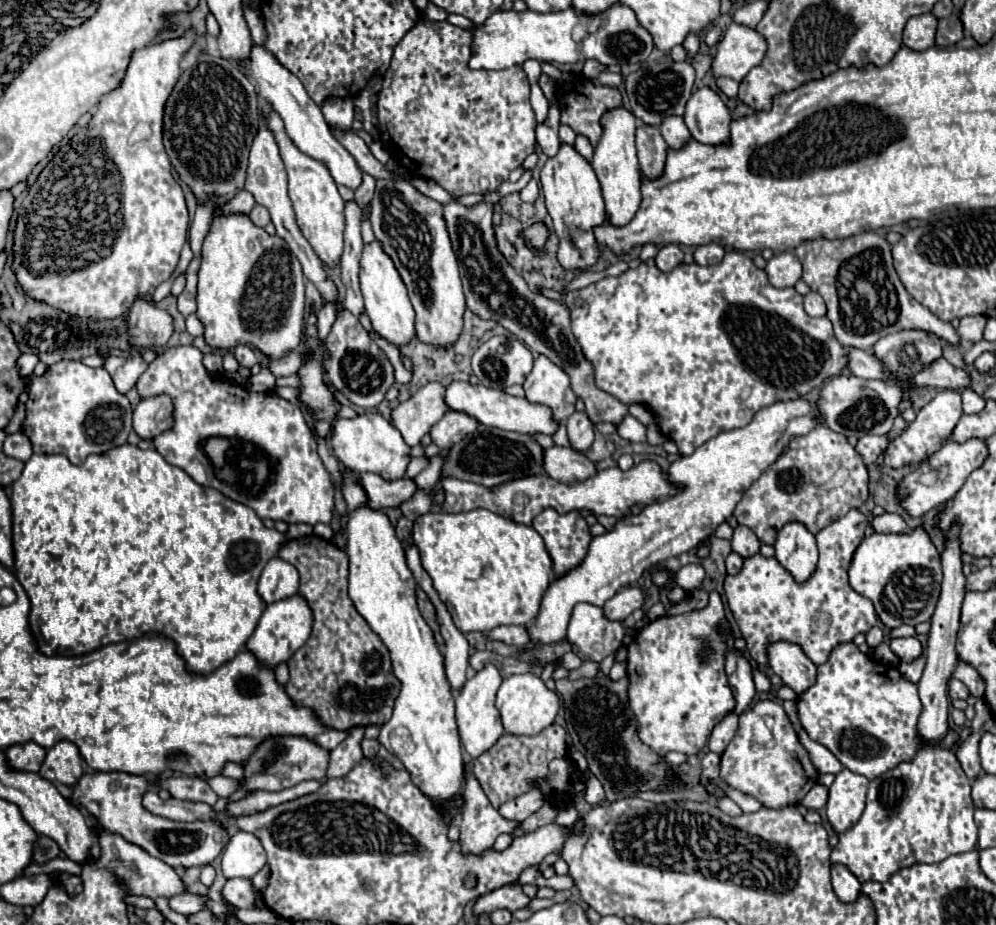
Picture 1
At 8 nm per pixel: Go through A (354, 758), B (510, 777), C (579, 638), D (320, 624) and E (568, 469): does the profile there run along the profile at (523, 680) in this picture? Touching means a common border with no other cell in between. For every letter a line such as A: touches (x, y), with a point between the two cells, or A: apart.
A: apart
B: touches (528, 735)
C: apart
D: apart
E: apart

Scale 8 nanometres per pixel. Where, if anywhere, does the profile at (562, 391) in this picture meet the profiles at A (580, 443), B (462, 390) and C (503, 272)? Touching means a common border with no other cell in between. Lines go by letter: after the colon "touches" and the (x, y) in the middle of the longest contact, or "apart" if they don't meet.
A: touches (569, 417)
B: touches (543, 405)
C: touches (562, 370)

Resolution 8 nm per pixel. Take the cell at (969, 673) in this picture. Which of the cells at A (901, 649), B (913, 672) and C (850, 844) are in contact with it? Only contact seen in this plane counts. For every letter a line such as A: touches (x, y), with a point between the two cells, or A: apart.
A: apart
B: apart
C: touches (954, 669)

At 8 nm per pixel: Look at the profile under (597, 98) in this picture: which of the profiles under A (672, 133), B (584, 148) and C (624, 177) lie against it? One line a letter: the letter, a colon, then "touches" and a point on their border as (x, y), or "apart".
A: apart
B: touches (586, 138)
C: touches (603, 125)

